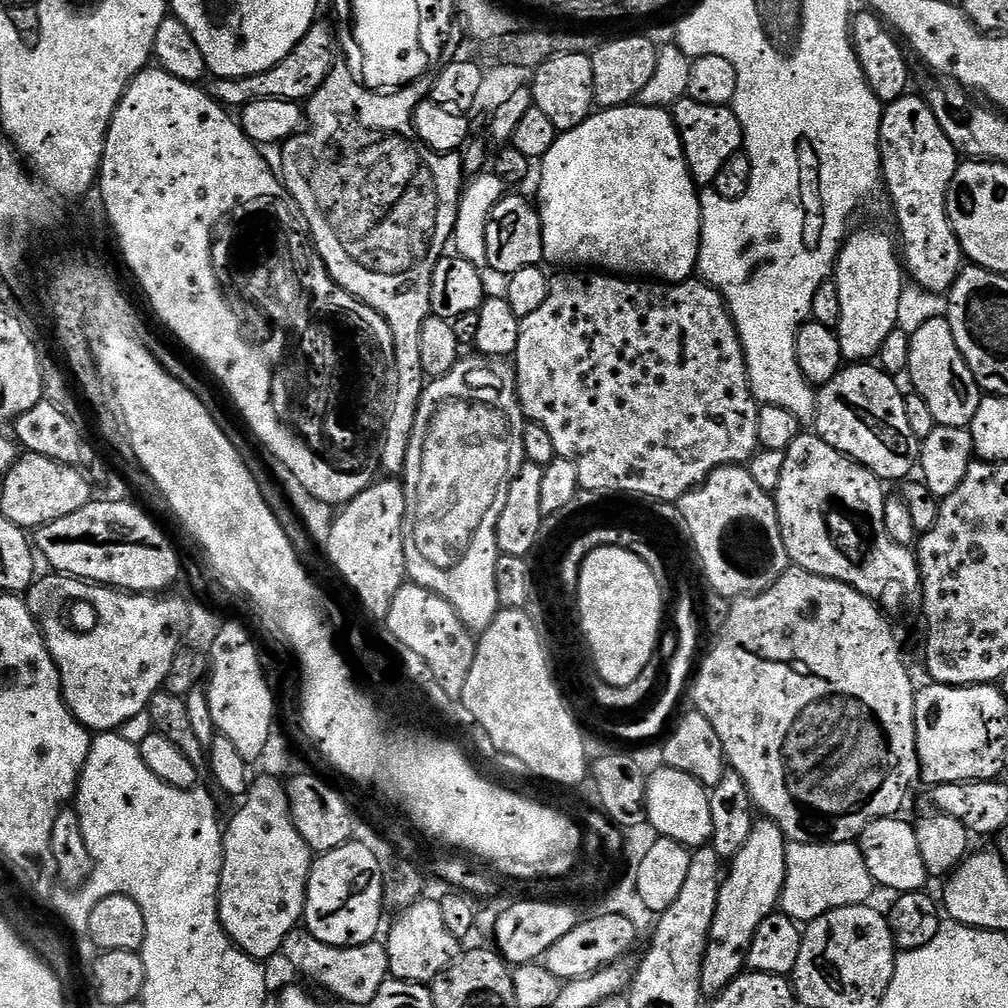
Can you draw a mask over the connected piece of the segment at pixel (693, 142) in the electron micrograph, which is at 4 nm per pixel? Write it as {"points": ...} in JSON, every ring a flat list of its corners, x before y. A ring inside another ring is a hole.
{"points":[[685,98,675,104,671,113,684,143,684,153,693,180,697,185,711,186,728,159,744,148,744,131,735,112,728,106,706,106,697,100]]}

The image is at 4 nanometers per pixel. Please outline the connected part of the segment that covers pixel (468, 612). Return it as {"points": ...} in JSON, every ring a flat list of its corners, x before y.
{"points":[[502,504,498,508,498,512,496,512,496,516,492,516,492,520,484,520,484,534,480,534,476,538,476,544,472,546,468,560,462,562,460,570,454,570,448,574,434,570,430,564,424,562,424,556,418,552,418,546,416,546,414,538,410,536,410,524,404,524,404,557,408,571,407,579,413,584,446,598,446,602,450,602,450,606,454,606,458,618,462,618,466,627,476,634,488,631,488,627,492,625,496,615,502,611,500,587,496,581,497,576,500,575,502,553,496,531,498,530,498,520,502,518,502,510,505,506,506,504]]}

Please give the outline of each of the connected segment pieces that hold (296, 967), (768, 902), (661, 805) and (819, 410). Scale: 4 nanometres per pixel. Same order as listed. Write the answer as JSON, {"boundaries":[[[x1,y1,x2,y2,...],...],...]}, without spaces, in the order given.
{"boundaries":[[[297,926,293,932,286,934,282,956,288,959,288,964,294,971,305,976,305,981,313,980,318,987,325,988,330,995,337,996,348,1004,366,1006,374,1002,374,994,378,994,378,990,382,990,384,983,390,979,388,946,379,939,366,942,362,946,339,948,318,942,314,934]],[[757,819,750,838,746,838,729,868,732,869,729,872,727,869,720,881,718,906,712,929,708,931,708,949,700,975,700,987,705,993,718,994,735,976,745,971,754,930,777,911,786,872,786,837,782,829,772,820]],[[663,766,657,768,656,773,648,776,646,786,646,806,650,828,656,831,657,837,678,842,689,850,705,847,711,841,714,830,709,789,694,778,690,778,690,774,682,774,682,770]],[[852,362,841,368,839,374,829,384,823,385,816,398,815,435,821,436,842,455,857,460,862,466,869,468,884,482,904,482,911,477,908,476,911,472,917,471,922,443,914,434,914,430,910,430,910,418,906,414,906,396,905,393,900,393,896,383,893,377,875,363]]]}

